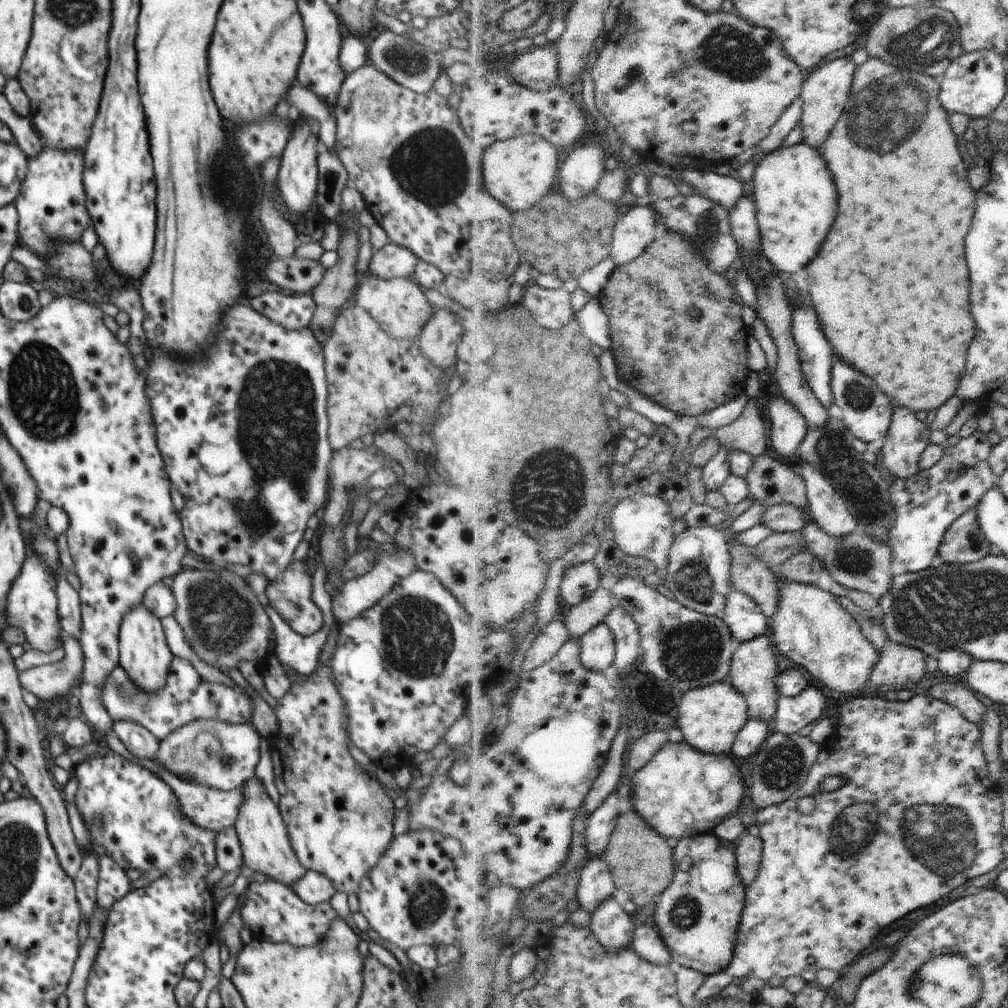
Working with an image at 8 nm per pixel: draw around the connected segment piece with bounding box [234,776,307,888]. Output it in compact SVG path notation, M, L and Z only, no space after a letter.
M254 776L248 779L241 787L244 803L239 808L235 829L243 852L243 864L247 871L263 872L279 883L290 886L300 880L307 871L294 854L290 844L286 823L282 818L279 806L276 806L264 784Z

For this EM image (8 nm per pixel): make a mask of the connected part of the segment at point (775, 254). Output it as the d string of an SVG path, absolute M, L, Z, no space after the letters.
M806 141L782 148L759 163L754 184L765 256L778 271L800 272L820 254L838 220L840 190L829 160Z

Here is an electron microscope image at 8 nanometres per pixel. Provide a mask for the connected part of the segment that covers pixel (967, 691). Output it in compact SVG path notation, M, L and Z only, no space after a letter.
M937 683L929 692L934 698L949 701L961 709L964 717L971 722L982 724L987 713L987 702L973 692L966 684Z

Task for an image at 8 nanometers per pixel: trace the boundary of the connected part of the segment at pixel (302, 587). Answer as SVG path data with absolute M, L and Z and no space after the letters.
M293 560L277 579L268 584L264 595L268 604L279 612L294 632L308 636L323 627L324 617L320 607L312 601L312 574L305 562Z

